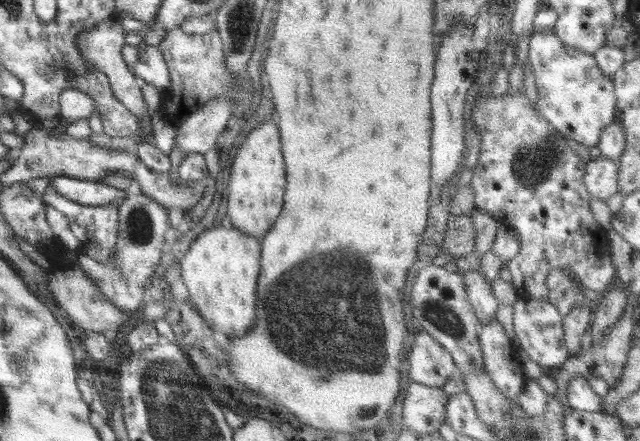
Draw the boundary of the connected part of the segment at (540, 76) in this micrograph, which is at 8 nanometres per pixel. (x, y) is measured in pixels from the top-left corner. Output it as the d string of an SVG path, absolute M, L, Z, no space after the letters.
M553 31L533 33L529 39L528 58L537 86L538 113L575 146L597 146L602 131L615 120L615 95L611 77L602 74L593 55L567 47Z

